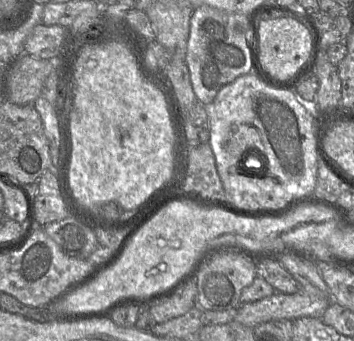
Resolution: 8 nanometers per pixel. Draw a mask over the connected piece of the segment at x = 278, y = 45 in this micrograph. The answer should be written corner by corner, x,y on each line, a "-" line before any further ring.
277,16
264,19
258,27
259,62
263,69
277,79
293,79
305,68
312,47
312,34
300,21

